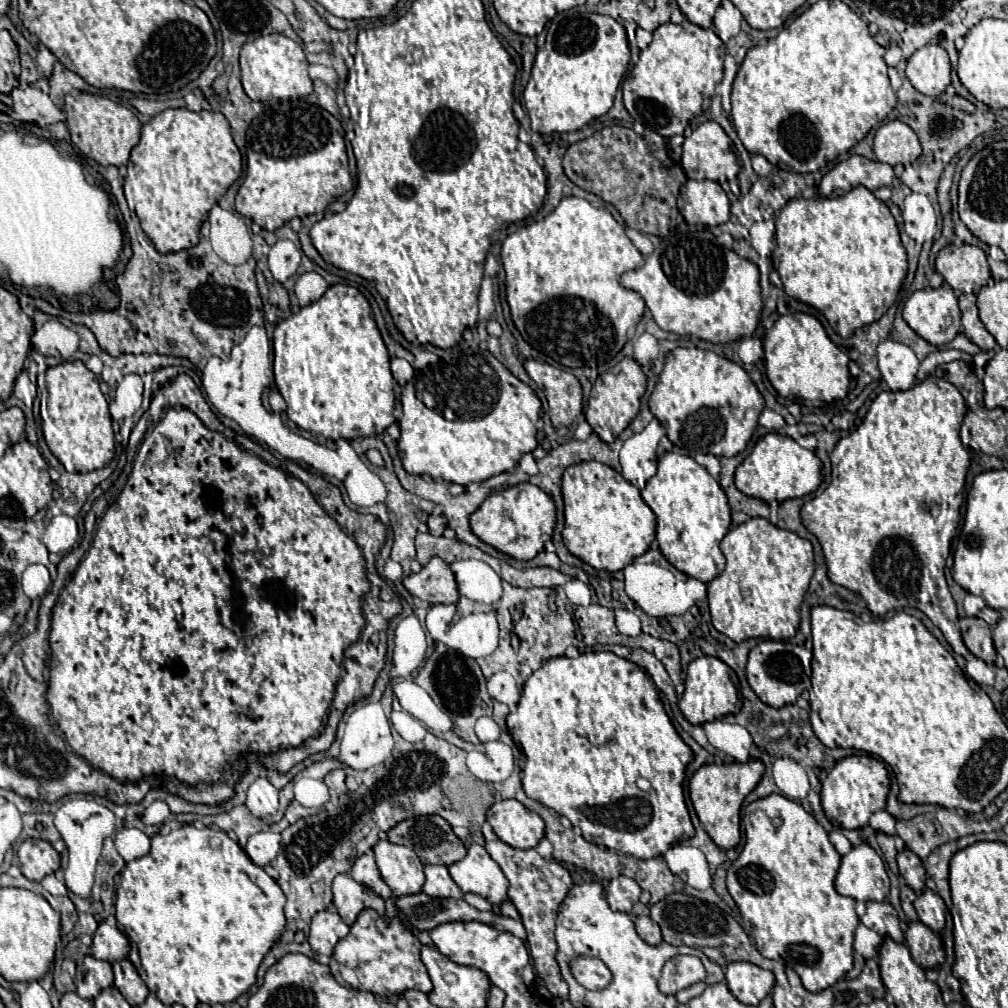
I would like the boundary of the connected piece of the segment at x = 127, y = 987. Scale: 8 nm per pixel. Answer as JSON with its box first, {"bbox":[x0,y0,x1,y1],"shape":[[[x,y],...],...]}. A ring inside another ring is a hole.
{"bbox":[114,960,150,1006],"shape":[[[122,960],[122,962],[114,964],[114,986],[122,992],[122,996],[132,1006],[142,1004],[150,992],[130,960]]]}

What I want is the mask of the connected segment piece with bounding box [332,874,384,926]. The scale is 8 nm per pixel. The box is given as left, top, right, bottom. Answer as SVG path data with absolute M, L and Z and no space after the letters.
M338 874L334 878L334 906L340 914L340 918L352 926L362 908L374 908L376 912L384 914L384 900L370 892L370 888L358 884L352 876L348 874Z

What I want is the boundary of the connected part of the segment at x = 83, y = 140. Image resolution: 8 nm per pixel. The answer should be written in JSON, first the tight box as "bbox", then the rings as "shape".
{"bbox":[64,92,140,168],"shape":[[[72,92],[66,96],[64,112],[66,112],[66,126],[70,130],[72,144],[78,146],[82,154],[96,160],[102,166],[118,168],[128,162],[130,150],[140,140],[140,122],[128,108],[124,108],[104,96],[98,96],[98,94]]]}

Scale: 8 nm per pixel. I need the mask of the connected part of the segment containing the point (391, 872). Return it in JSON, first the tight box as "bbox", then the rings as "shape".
{"bbox":[372,840,424,896],"shape":[[[378,840],[372,850],[378,870],[394,896],[410,896],[422,890],[424,866],[412,848],[390,840]]]}

